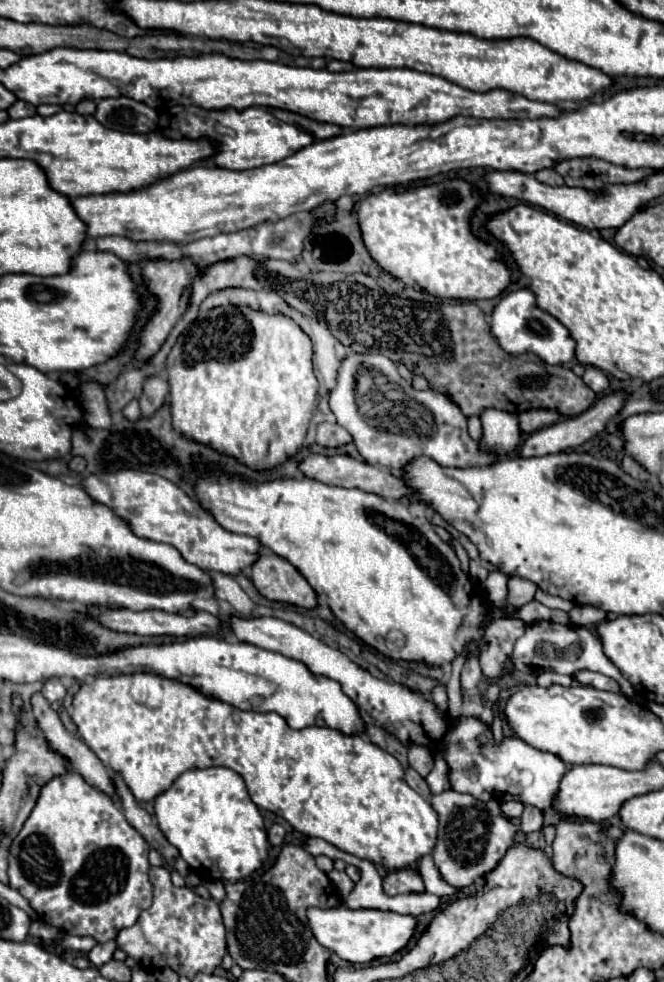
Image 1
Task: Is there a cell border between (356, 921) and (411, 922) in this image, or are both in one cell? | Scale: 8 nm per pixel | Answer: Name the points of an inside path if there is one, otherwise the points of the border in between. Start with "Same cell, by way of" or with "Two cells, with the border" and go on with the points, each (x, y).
Same cell, by way of (365, 917)

